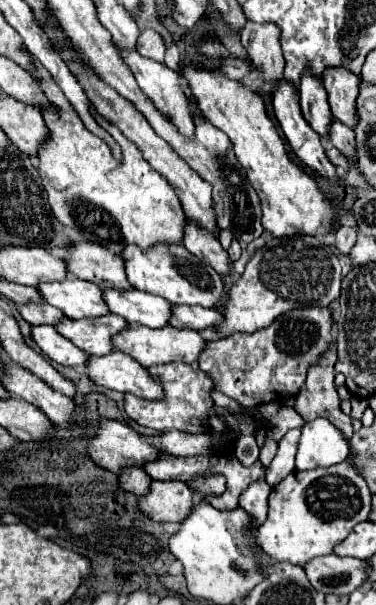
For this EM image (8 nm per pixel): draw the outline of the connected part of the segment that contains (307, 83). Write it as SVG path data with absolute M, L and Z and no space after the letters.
M304 79L304 83L300 83L300 109L308 125L320 137L328 137L332 111L330 111L326 89L322 83L316 83L316 79Z

